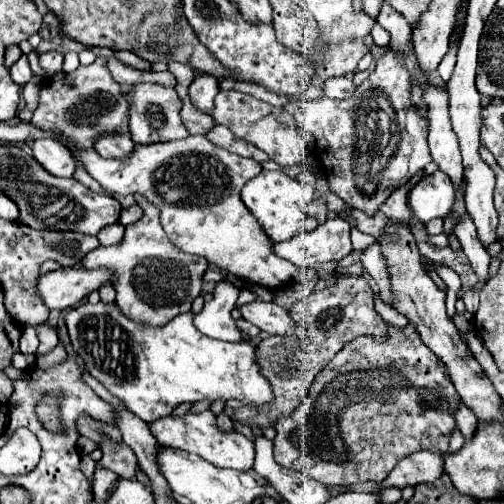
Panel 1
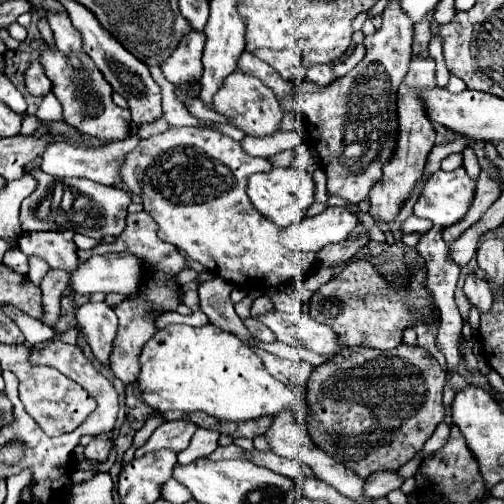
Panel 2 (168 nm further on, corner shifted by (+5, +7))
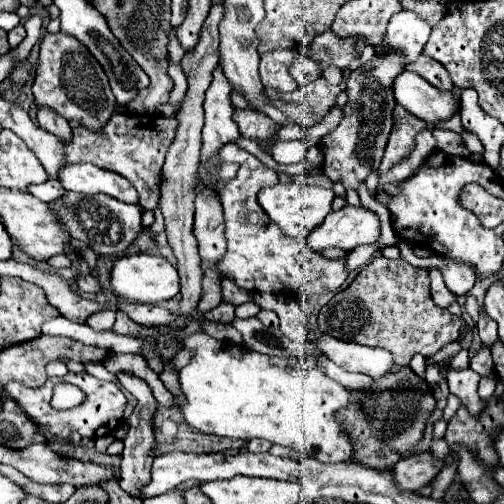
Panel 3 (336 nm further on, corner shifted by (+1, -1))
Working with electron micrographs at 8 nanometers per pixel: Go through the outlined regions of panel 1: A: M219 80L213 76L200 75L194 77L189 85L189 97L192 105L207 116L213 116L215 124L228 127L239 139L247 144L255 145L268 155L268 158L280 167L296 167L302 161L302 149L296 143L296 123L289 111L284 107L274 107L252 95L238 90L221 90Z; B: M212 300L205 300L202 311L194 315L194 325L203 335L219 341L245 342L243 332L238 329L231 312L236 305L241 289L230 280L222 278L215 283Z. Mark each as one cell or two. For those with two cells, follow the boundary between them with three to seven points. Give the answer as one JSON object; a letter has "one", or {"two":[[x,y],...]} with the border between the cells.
{"A":{"two":[[221,90],[215,96],[212,115]]},"B":"one"}

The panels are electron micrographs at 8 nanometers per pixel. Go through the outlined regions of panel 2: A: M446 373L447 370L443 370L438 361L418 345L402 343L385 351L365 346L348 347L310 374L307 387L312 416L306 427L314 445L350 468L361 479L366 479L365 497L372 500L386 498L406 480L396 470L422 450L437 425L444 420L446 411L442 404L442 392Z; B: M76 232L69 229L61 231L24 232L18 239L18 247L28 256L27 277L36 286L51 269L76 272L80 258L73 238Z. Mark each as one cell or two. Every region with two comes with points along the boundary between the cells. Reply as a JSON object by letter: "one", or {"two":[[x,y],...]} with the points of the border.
{"A":{"two":[[395,471],[374,471],[366,479]]},"B":{"two":[[28,257],[31,255],[38,256],[50,267]]}}

